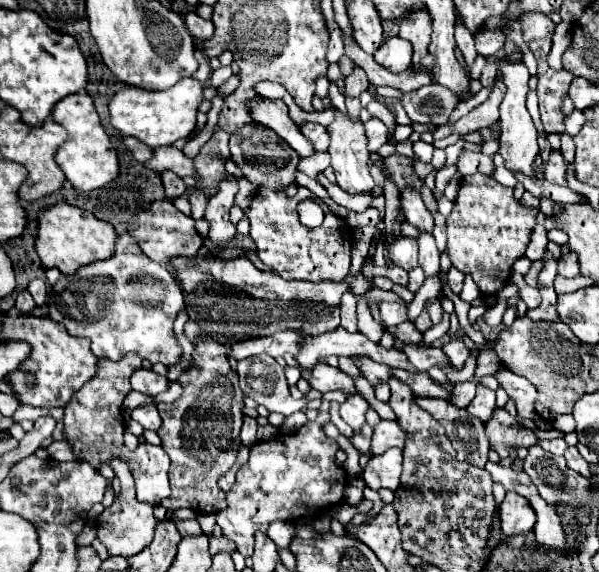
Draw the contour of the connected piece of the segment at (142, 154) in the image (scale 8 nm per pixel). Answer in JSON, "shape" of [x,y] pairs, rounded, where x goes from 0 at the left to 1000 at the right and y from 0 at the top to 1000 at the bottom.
{"shape":[[[205,240],[205,253],[222,267],[222,274],[232,281],[232,285],[242,285],[252,278],[255,271],[255,260],[245,260],[235,247],[222,243],[222,240]]]}

